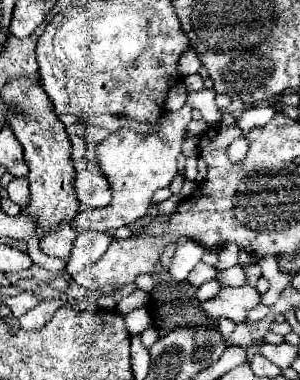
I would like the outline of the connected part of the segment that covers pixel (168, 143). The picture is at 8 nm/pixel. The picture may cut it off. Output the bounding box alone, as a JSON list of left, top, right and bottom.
[74,104,192,230]

